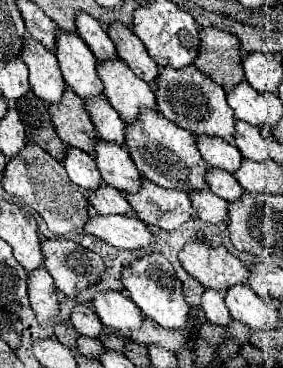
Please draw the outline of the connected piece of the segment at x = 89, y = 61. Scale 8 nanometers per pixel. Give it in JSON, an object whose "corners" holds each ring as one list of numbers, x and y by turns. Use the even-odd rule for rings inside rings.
{"corners":[[56,31,56,57,64,81,82,101,104,97,104,85,98,77,98,59,76,33]]}

